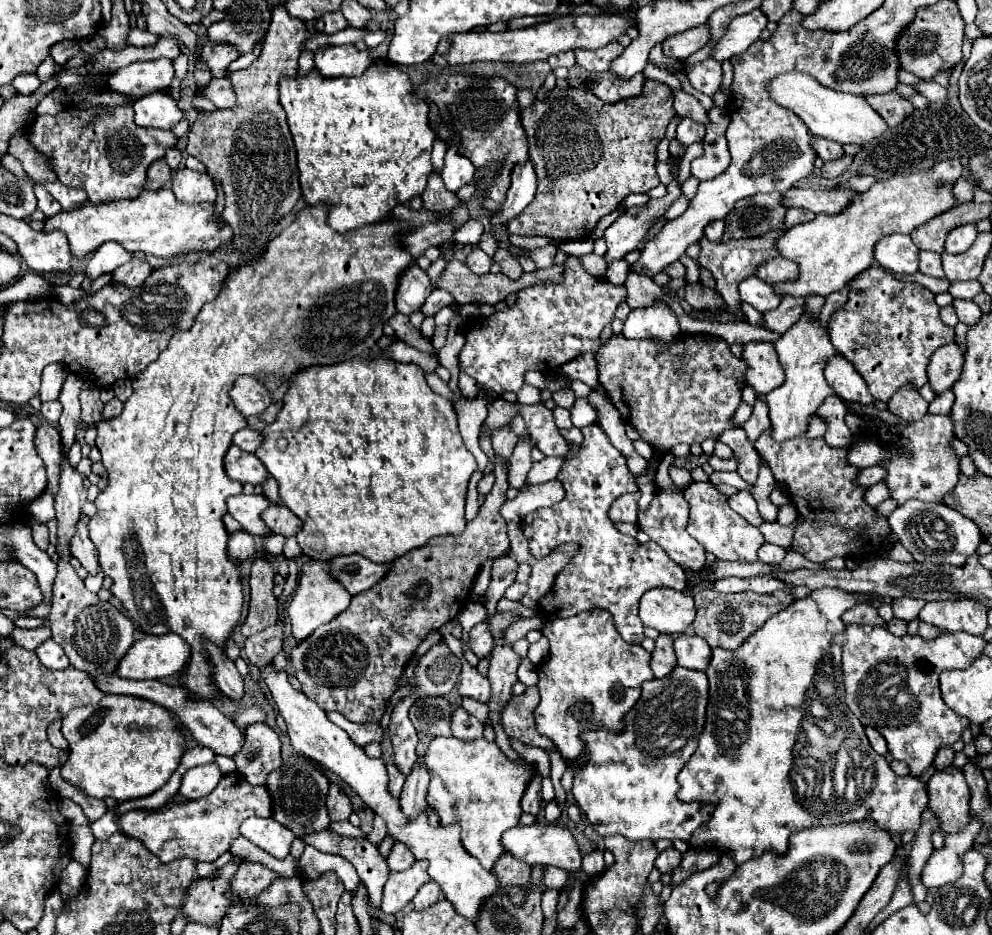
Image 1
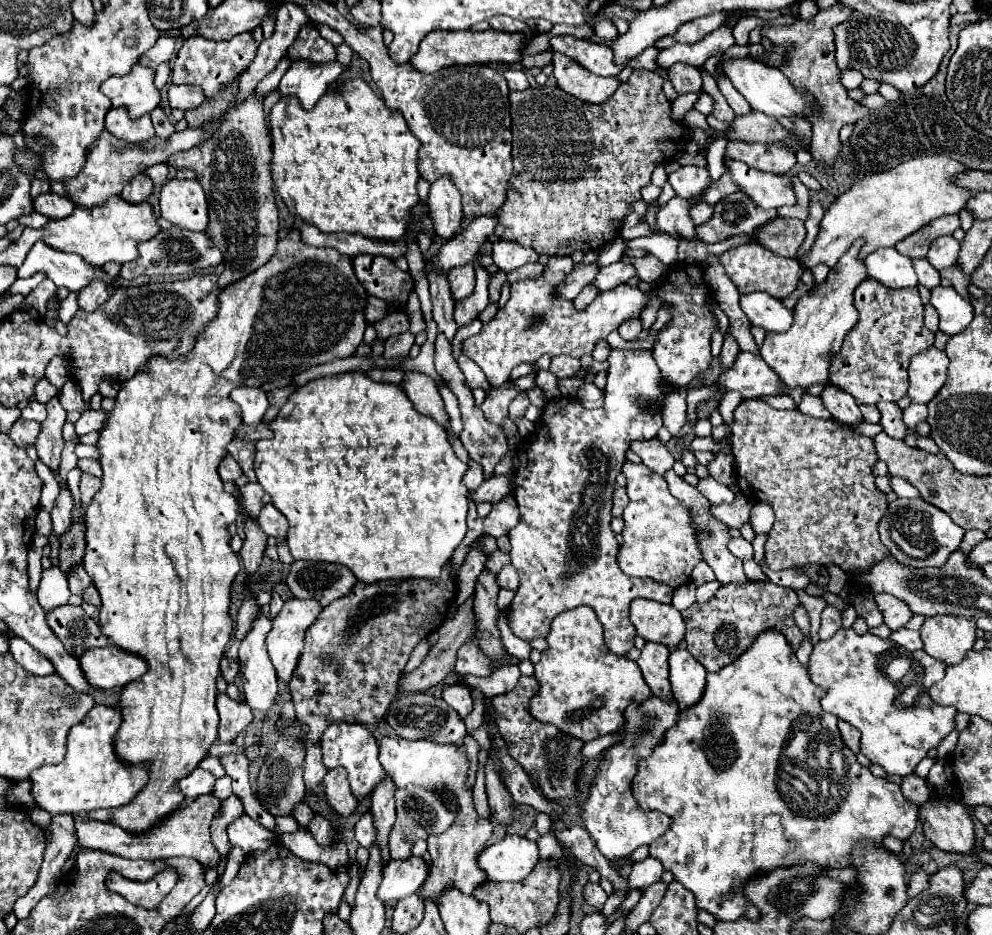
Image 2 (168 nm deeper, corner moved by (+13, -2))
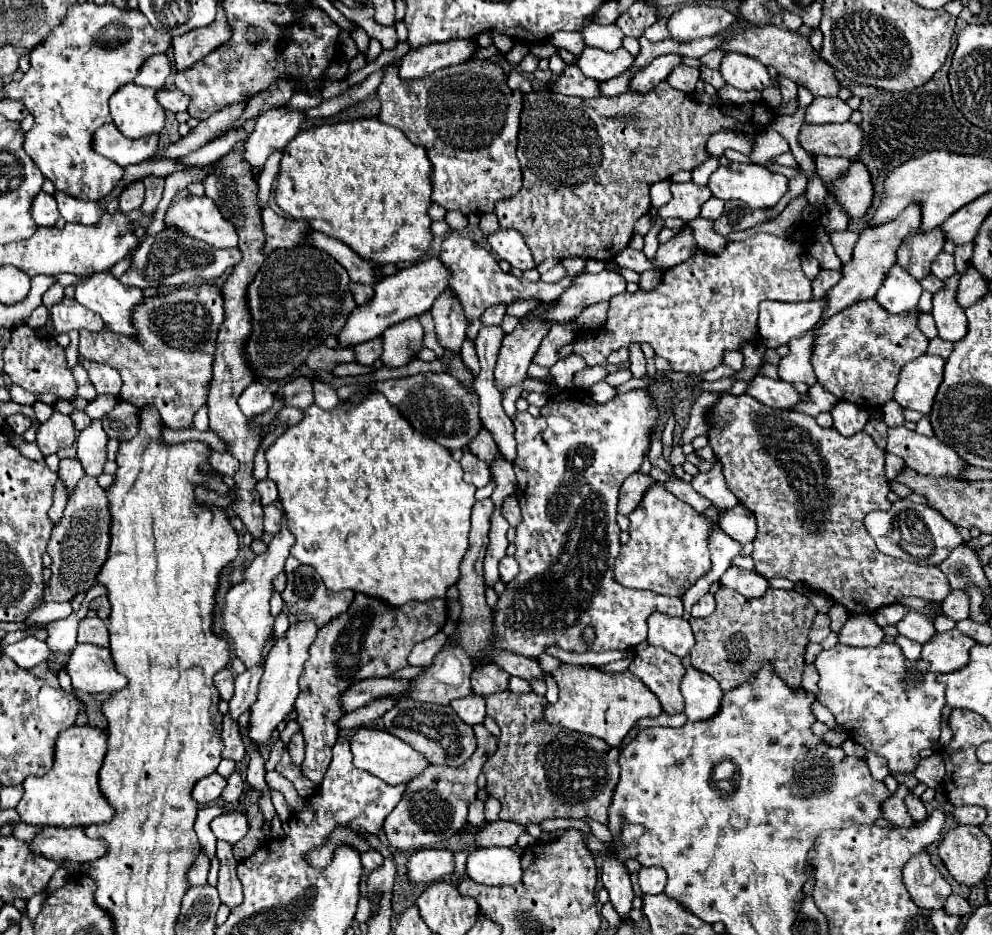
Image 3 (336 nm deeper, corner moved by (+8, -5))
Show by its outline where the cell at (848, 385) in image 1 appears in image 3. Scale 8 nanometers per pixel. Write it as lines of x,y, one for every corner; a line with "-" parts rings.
840,400
834,408
832,408
832,418
834,418
834,428
842,434
842,436
854,436
856,432
862,432
866,422
868,422
868,410
852,404
852,402
844,402

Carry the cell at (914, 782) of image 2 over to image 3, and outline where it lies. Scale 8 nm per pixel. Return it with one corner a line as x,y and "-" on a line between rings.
908,792
908,796
904,798
904,804
906,804
906,808
908,808
908,814
916,820
916,822
922,822
922,820
926,820
926,816
928,816
928,812
926,812
926,808
924,808
924,804
922,804
922,800
914,794
914,792

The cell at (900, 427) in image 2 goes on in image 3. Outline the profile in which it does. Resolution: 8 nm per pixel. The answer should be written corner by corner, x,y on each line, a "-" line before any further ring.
906,426
888,428
886,452
900,456
910,468
916,468
920,474
928,476
958,478
966,466
966,462
960,460
950,446
940,444
934,436
932,440
920,436

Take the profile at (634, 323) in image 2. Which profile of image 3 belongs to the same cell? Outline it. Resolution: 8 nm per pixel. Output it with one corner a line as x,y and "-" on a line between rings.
630,344
630,370
634,374
634,378
642,378
646,374
646,358
644,352
640,348
640,344

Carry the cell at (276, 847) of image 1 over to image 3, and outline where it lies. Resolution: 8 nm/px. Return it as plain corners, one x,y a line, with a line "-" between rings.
236,812
220,814
218,818
212,820
210,826
218,840
226,840
230,844
238,844
250,830
248,818
244,814
236,814

